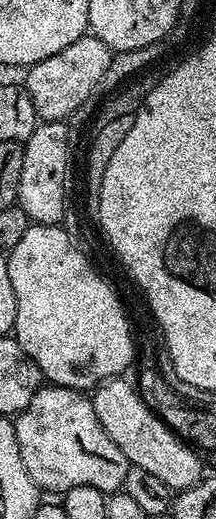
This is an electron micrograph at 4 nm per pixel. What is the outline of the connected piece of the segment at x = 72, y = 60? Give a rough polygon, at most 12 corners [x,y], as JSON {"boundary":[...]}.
{"boundary":[[87,35],[25,70],[43,122],[65,122],[110,69]]}

